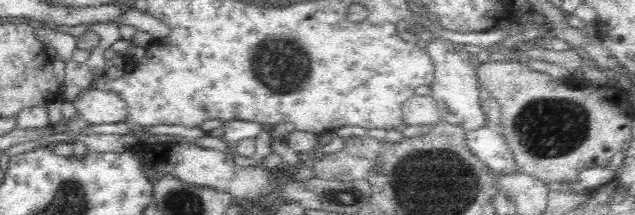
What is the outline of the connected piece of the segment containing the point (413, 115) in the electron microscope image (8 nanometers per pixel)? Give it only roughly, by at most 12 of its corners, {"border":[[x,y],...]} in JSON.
{"border":[[430,95],[402,103],[405,126],[435,126],[439,109]]}

